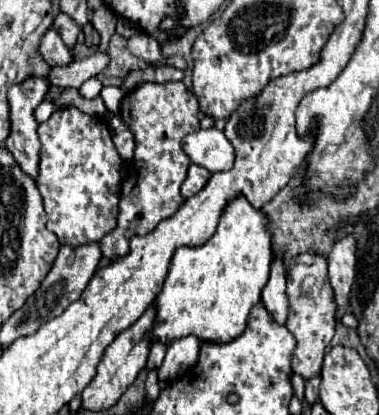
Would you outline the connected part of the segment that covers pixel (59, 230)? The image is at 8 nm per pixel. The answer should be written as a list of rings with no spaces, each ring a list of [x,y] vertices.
[[[62,108],[56,110],[48,122],[40,124],[38,136],[42,150],[36,184],[48,214],[48,230],[58,236],[60,244],[68,246],[102,240],[116,226],[122,164],[112,144],[108,124],[78,108]]]

